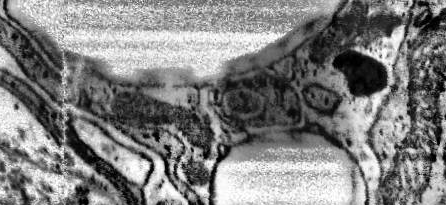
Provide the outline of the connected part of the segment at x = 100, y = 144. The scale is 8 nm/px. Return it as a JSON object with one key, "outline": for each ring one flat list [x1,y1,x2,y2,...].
{"outline":[[72,118,70,126,76,134,76,138,88,146,96,158,106,162,114,168,124,180,130,184,142,186,150,174,150,160,134,150,128,150,114,142,106,132,102,132,96,124,84,120,84,118]]}

